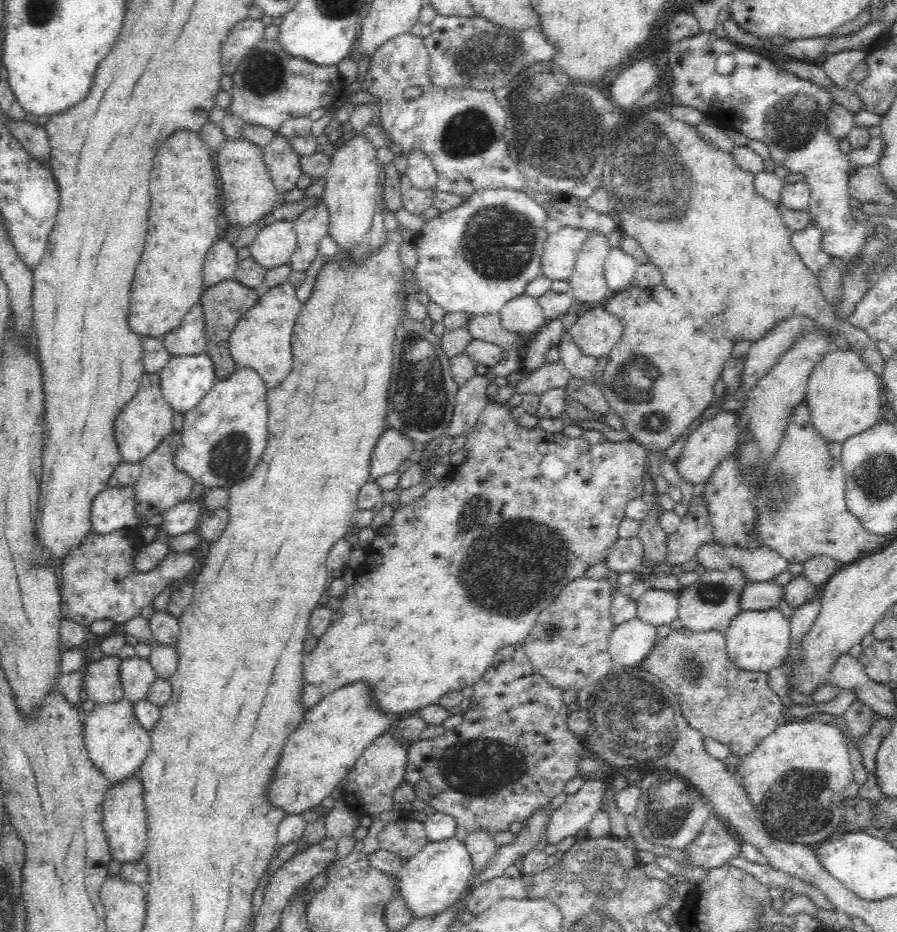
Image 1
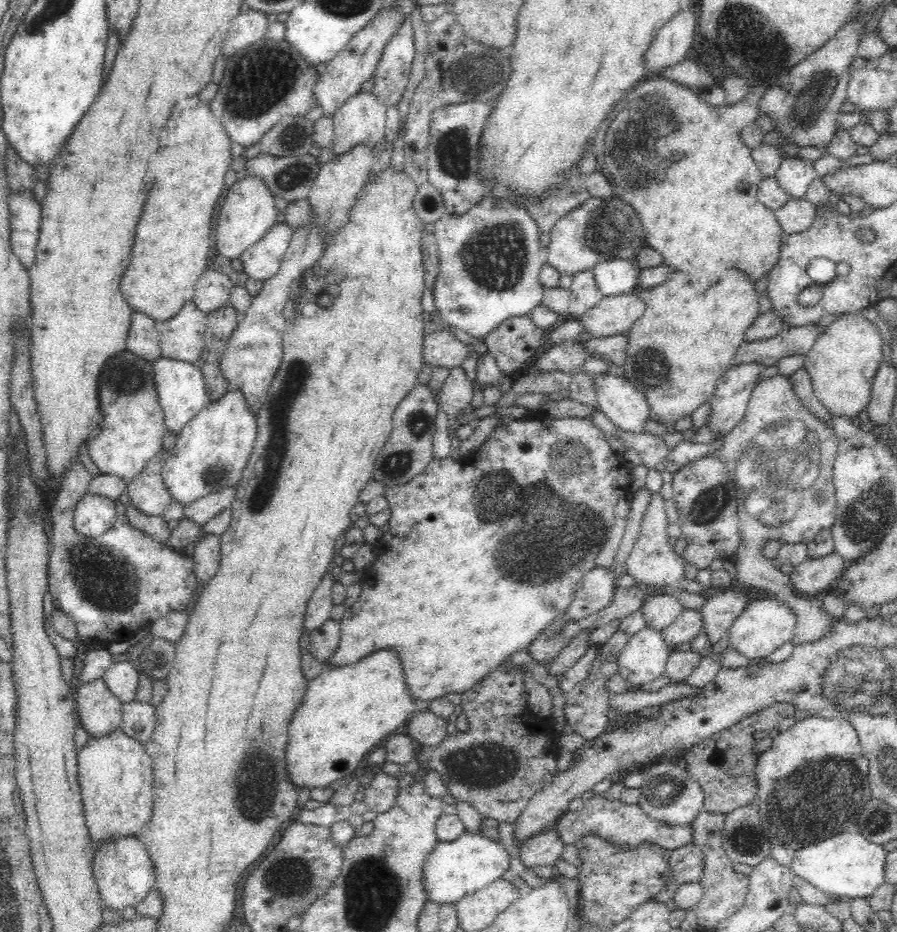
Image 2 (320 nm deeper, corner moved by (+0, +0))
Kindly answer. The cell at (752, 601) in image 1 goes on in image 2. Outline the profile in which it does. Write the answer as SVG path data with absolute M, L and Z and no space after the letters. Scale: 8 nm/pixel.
M738 587L724 589L720 594L713 594L705 600L700 610L702 631L706 633L710 644L722 640L724 634L728 634L732 623L750 601L746 590Z

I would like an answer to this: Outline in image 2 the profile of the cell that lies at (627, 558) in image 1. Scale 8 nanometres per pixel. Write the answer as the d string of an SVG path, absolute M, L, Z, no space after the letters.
M651 492L651 499L642 514L642 522L640 522L640 534L636 538L636 544L632 548L628 559L626 560L626 568L628 574L633 576L637 584L654 585L661 587L676 587L677 582L684 578L684 567L686 562L682 556L678 556L669 540L671 536L668 534L669 525L668 517L664 507L664 498L658 492Z

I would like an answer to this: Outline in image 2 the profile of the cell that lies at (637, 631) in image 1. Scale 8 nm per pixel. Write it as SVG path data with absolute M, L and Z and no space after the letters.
M646 627L633 634L617 660L619 675L632 686L648 684L664 676L672 652L659 630Z

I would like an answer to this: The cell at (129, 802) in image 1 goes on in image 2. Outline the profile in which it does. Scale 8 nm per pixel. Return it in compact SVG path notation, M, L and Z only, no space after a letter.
M126 835L104 841L96 847L93 856L93 877L101 897L101 903L119 914L127 907L136 907L147 898L155 885L155 868L144 843L138 837Z

